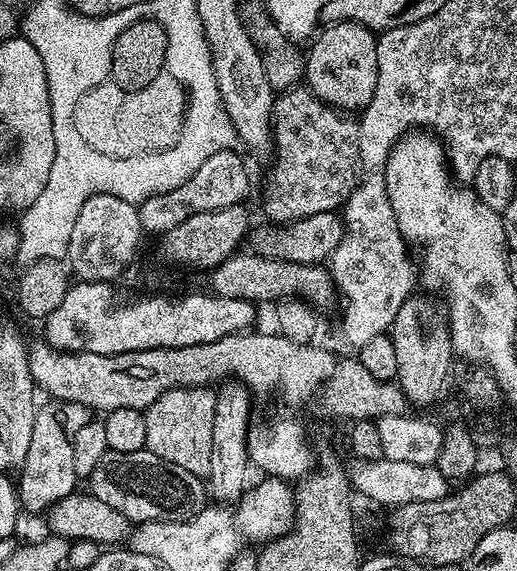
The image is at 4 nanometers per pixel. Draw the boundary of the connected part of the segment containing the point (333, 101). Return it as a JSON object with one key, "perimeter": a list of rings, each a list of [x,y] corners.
{"perimeter":[[[333,21],[325,24],[315,37],[312,50],[306,53],[304,75],[307,88],[319,101],[325,101],[333,109],[363,110],[370,103],[378,83],[377,34],[353,21]]]}

